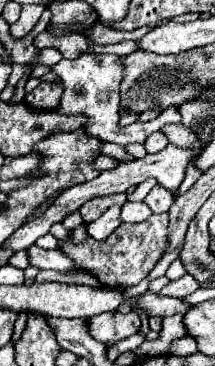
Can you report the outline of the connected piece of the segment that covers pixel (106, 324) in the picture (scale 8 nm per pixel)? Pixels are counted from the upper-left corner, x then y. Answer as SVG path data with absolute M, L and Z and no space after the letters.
M132 310L128 314L120 312L108 312L100 314L96 318L90 318L90 330L92 336L100 342L120 342L132 334L136 334L142 326L140 316Z

